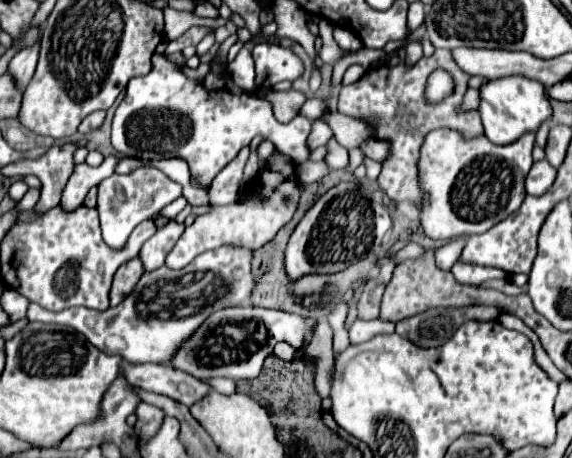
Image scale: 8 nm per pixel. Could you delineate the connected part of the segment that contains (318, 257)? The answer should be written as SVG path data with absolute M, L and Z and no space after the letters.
M361 181L339 183L307 211L295 227L285 251L285 273L289 281L297 281L305 275L333 275L345 271L345 267L357 263L371 247L381 245L391 225L387 207L375 203Z

